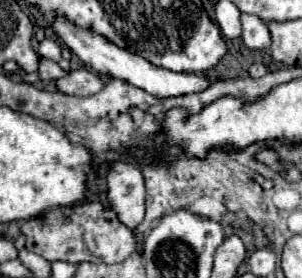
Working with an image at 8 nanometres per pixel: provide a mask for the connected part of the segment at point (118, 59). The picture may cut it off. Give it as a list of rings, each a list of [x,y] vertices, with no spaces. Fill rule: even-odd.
[[[55,19],[53,27],[57,31],[57,35],[65,41],[65,45],[91,69],[95,69],[99,75],[103,77],[115,77],[121,79],[125,83],[133,83],[133,87],[141,87],[143,91],[149,91],[149,95],[157,97],[157,99],[169,99],[169,97],[181,97],[181,95],[193,95],[193,93],[201,93],[205,89],[209,89],[213,83],[217,83],[219,79],[215,77],[207,77],[207,75],[195,75],[195,73],[175,73],[163,67],[157,67],[153,63],[149,63],[147,59],[129,53],[125,49],[119,49],[117,45],[113,45],[111,41],[107,41],[105,37],[93,33],[93,31],[85,31],[75,27],[73,23],[69,23],[67,19]]]

